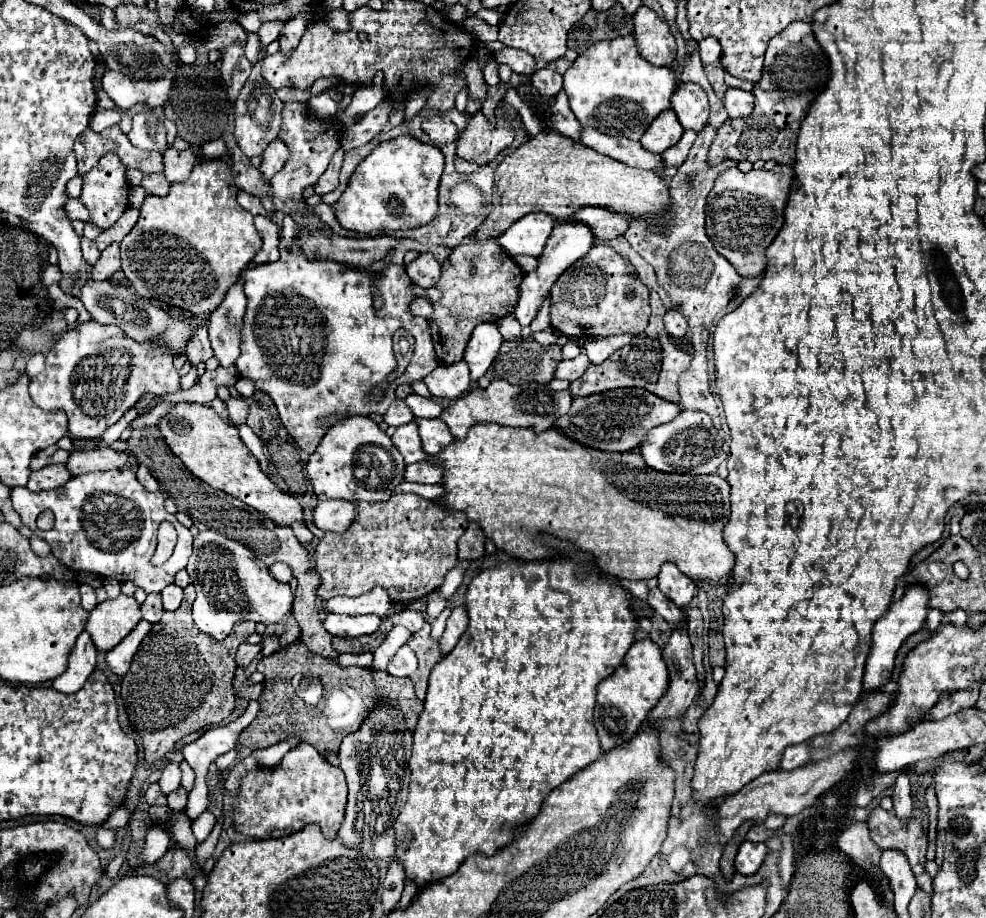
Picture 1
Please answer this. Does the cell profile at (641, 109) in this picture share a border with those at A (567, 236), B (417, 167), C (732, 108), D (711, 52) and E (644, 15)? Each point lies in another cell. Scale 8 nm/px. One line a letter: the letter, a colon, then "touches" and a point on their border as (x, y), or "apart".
A: apart
B: apart
C: apart
D: apart
E: touches (646, 58)

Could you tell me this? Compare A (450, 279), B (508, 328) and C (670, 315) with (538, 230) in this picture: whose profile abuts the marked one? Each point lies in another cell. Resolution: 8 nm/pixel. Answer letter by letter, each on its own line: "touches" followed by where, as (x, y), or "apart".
A: touches (501, 246)
B: apart
C: apart

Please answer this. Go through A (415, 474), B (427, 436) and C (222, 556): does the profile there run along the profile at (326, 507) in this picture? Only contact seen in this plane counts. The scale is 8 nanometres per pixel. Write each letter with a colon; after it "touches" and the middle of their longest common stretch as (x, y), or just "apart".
A: apart
B: apart
C: apart

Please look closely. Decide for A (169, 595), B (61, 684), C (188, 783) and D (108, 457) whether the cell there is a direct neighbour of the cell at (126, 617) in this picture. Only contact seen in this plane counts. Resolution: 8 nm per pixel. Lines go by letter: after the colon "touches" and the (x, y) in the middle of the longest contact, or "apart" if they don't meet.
A: apart
B: touches (91, 639)
C: apart
D: apart

